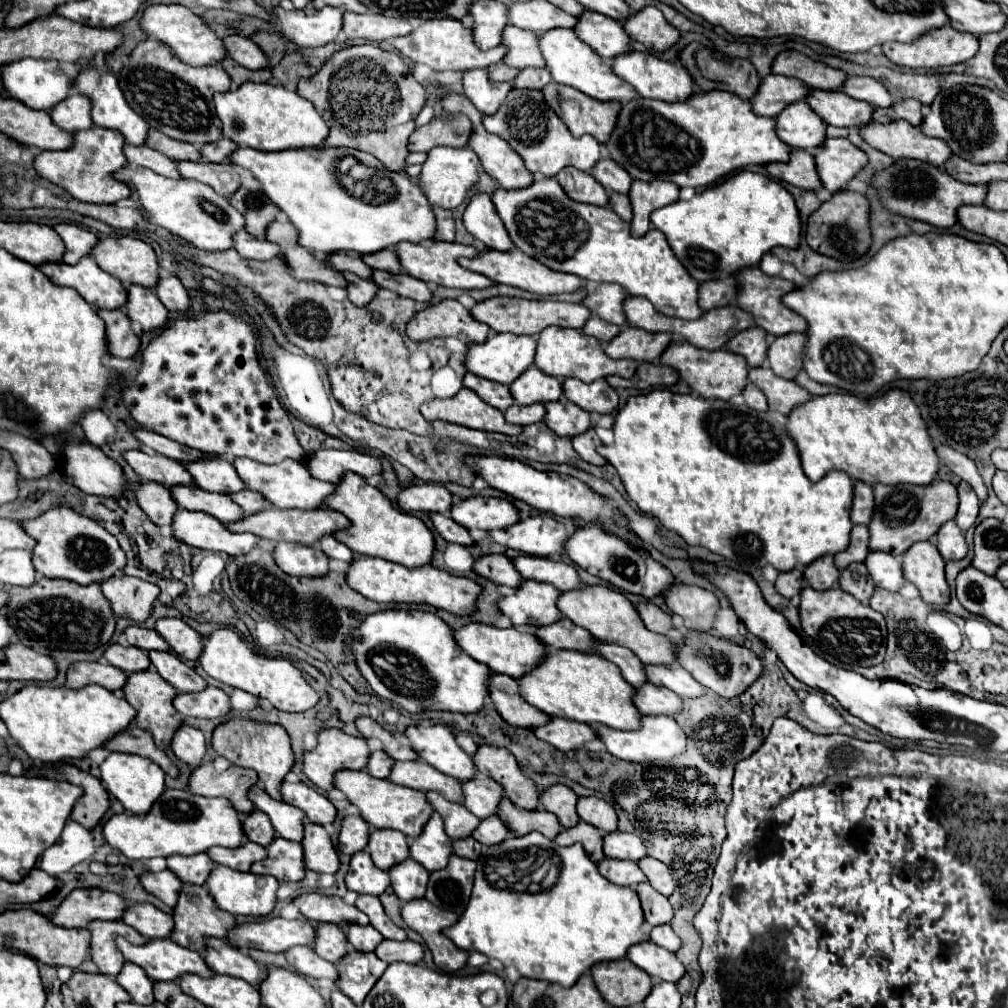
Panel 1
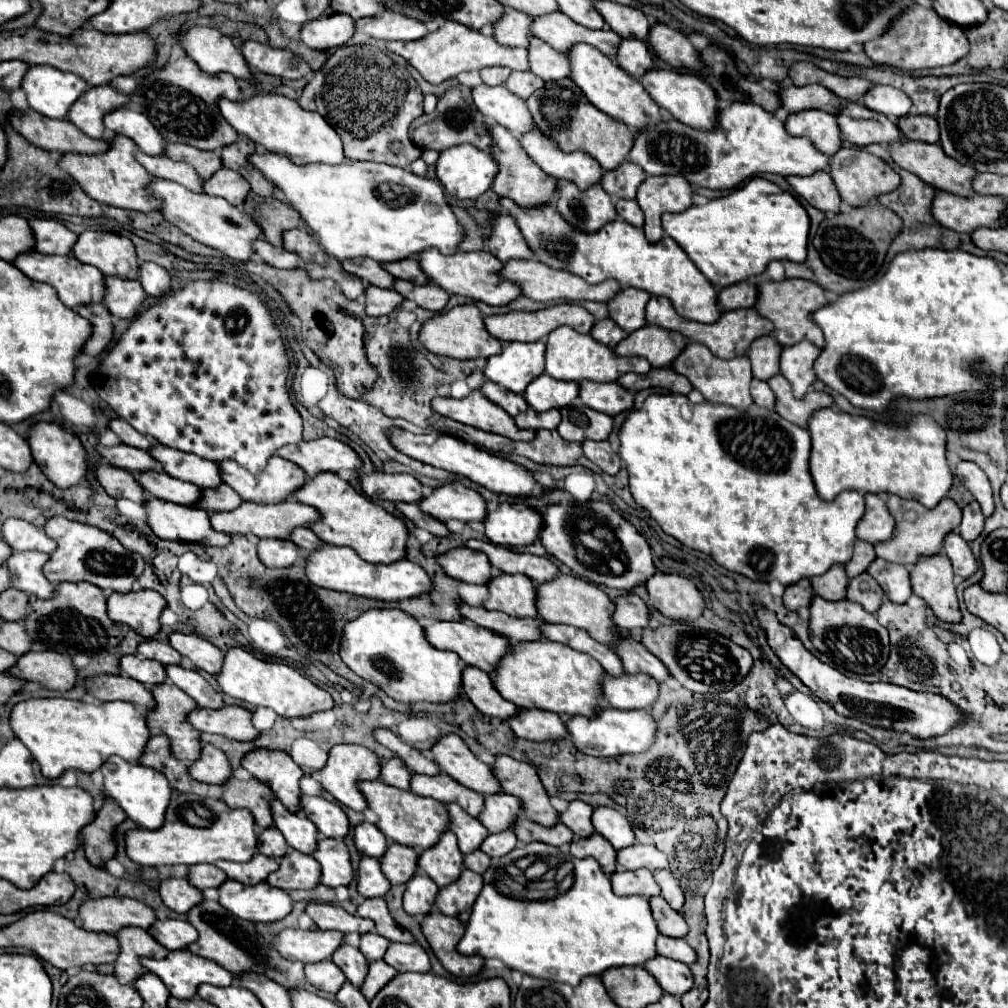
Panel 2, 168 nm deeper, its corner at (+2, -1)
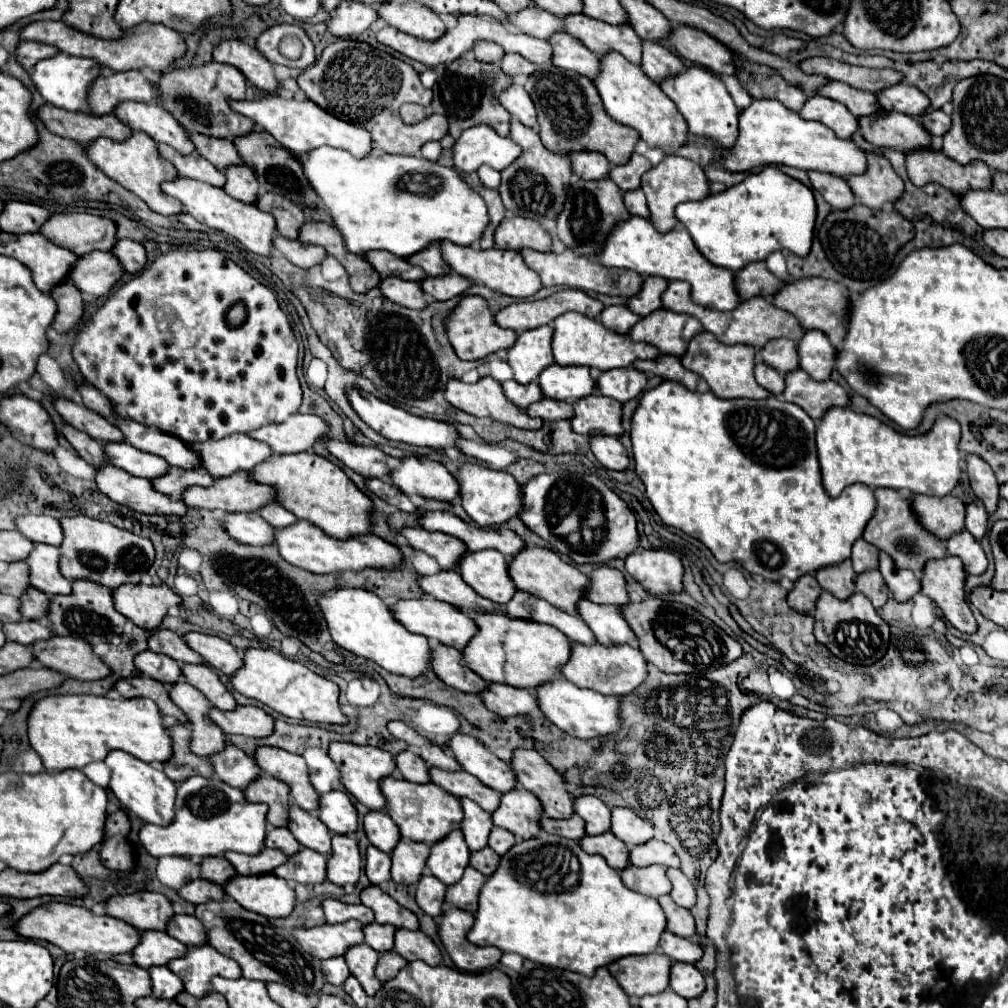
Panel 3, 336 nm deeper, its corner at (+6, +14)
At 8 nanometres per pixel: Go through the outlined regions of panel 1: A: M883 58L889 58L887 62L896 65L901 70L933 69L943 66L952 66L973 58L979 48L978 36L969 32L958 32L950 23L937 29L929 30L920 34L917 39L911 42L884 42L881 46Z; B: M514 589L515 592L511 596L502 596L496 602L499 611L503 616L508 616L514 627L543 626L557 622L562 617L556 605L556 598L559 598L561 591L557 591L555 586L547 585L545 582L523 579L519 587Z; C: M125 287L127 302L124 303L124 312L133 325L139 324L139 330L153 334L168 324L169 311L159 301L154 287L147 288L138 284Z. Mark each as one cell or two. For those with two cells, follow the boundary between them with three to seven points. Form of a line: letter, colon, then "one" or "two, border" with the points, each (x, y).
A: one
B: one
C: one

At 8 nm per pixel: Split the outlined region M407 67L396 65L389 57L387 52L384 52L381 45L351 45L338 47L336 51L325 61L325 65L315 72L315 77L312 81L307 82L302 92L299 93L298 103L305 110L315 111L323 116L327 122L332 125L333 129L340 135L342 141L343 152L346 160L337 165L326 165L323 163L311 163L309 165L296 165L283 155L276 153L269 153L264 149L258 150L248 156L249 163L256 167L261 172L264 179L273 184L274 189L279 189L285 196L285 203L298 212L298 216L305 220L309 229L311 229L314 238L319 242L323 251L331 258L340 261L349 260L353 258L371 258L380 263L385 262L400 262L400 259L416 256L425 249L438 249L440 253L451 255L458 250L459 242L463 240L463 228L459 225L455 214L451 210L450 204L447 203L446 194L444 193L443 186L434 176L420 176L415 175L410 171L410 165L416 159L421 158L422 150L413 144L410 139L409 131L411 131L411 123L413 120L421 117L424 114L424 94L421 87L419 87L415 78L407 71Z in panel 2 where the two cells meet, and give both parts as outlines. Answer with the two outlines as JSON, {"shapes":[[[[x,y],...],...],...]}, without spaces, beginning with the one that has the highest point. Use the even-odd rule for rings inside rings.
{"shapes":[[[[351,45],[338,47],[315,72],[312,81],[307,82],[299,93],[298,103],[305,110],[315,111],[323,116],[340,135],[346,159],[364,160],[394,165],[410,170],[410,165],[421,158],[422,150],[410,139],[411,123],[424,114],[424,94],[407,67],[396,65],[384,52],[381,45]]],[[[264,149],[248,156],[249,163],[261,172],[264,179],[273,184],[285,196],[285,203],[305,220],[323,251],[340,261],[353,258],[371,258],[380,263],[400,262],[400,259],[416,256],[425,249],[438,249],[451,255],[463,240],[463,228],[447,203],[443,186],[434,176],[415,175],[410,170],[394,165],[364,160],[346,159],[337,165],[311,163],[296,165],[283,155]]]]}

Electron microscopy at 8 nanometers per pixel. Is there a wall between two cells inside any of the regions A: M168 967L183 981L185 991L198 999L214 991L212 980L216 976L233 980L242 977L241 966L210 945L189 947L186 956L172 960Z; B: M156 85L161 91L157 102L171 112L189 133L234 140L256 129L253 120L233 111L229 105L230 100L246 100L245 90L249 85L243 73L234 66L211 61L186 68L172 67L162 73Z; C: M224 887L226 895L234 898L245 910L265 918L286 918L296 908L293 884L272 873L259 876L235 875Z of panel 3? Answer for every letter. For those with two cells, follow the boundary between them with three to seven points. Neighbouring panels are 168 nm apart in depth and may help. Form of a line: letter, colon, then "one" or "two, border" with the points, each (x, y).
A: one
B: one
C: one

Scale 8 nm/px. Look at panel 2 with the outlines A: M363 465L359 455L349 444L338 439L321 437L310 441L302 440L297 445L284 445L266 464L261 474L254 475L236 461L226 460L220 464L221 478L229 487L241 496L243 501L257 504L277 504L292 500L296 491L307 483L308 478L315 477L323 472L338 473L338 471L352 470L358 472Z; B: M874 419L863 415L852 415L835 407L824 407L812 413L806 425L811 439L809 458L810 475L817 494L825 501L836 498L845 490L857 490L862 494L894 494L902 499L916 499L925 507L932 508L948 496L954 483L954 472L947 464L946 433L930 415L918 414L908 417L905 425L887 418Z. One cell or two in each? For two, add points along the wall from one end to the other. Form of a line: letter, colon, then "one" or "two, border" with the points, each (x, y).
A: two, border (275, 454), (294, 462), (307, 478)
B: one

